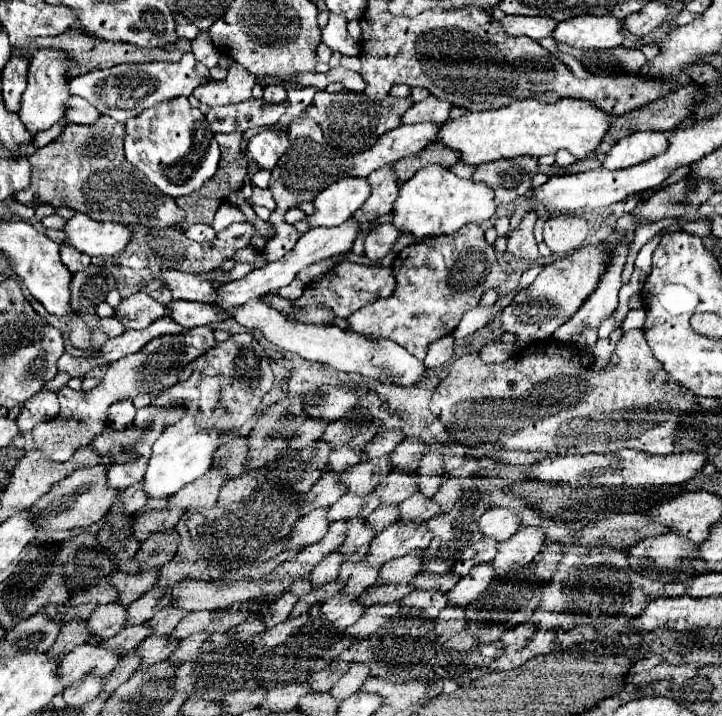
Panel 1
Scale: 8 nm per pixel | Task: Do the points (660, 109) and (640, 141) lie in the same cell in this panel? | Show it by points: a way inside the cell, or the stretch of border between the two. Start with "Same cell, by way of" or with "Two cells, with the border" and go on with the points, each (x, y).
Two cells, with the border (605, 156), (615, 147), (615, 144), (617, 144), (619, 140), (622, 140), (623, 138), (630, 136), (631, 134), (635, 134), (635, 132), (668, 133)

